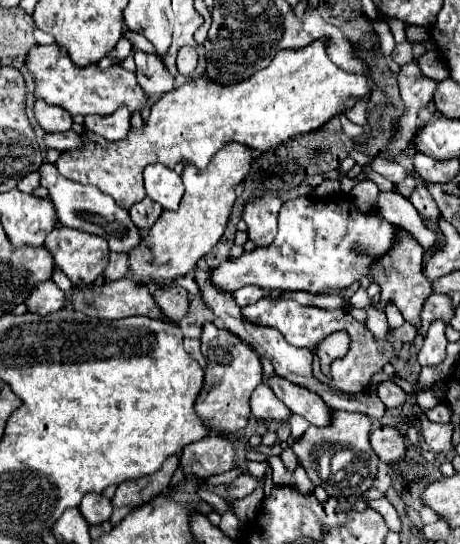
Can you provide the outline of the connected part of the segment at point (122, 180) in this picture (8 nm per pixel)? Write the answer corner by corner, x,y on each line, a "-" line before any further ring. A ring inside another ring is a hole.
320,39
300,51
278,51
266,69
254,73
250,79
236,85
220,85
210,81
208,77
192,79
182,87
166,93
160,101
156,101
152,105
146,125
140,131
130,131
120,141
102,141
102,137
94,137
94,133
84,133
86,149
64,151
56,161
56,169
60,171
60,175
70,180
97,186
102,193
108,193
118,205
130,209
134,203
138,203
146,196
143,171
146,165
154,161
162,161
162,165
170,169
174,169
176,163
188,161
198,169
204,169
210,163
210,159
230,141
238,141
246,147
252,147
254,151
270,151
296,135
316,131
324,127
332,117
342,115
346,111
346,101
350,97
362,101
362,97
370,95
376,89
376,83
370,75
348,73
336,67
326,55
326,45
328,39

